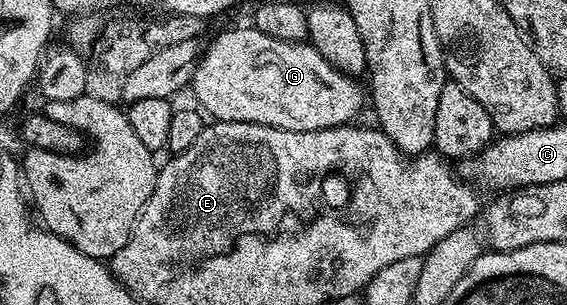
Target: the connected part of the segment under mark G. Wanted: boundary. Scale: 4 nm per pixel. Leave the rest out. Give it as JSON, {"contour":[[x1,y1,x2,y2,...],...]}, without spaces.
{"contour":[[252,25,245,27,233,27,230,31,225,31,213,44,206,46,201,52,201,59,197,62,197,68,193,74,193,82,191,84,191,92,198,99,202,112,208,113,214,120,230,123,231,121,239,121,240,123,258,123,259,125,271,125,272,127,282,127,283,129,291,129,292,131,318,131,319,129,331,129,332,127,343,127,354,122,353,119,361,111,361,106,366,106,367,95,356,78,351,75,345,75,335,65,331,65,331,61,327,61,327,57,323,57,323,53,319,53,313,48,312,43,302,41,292,43,291,41,279,41,279,37,267,37,267,33,259,33,259,29,255,29]]}

